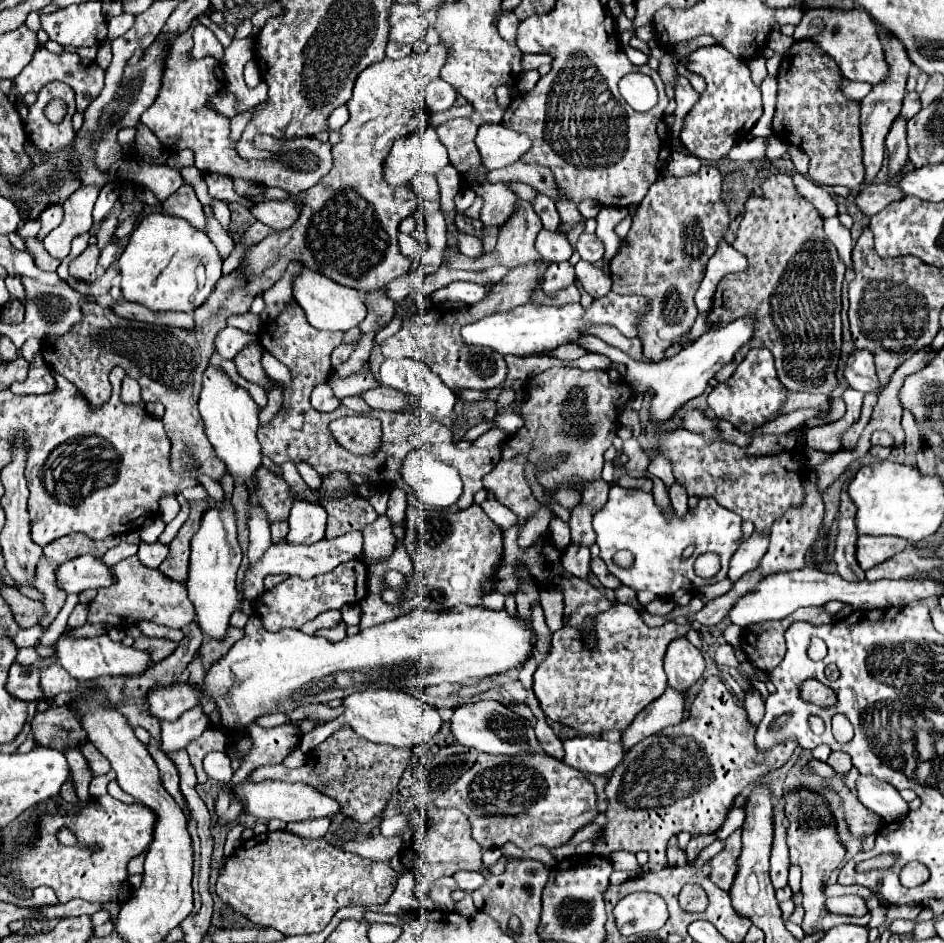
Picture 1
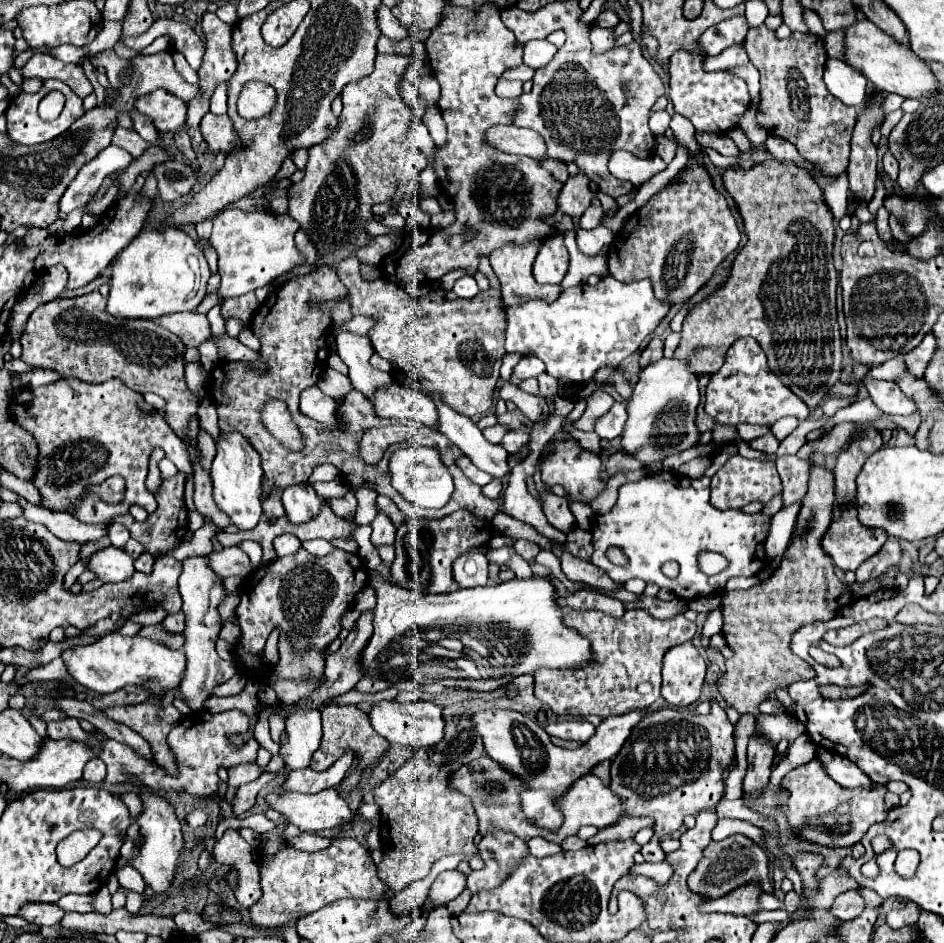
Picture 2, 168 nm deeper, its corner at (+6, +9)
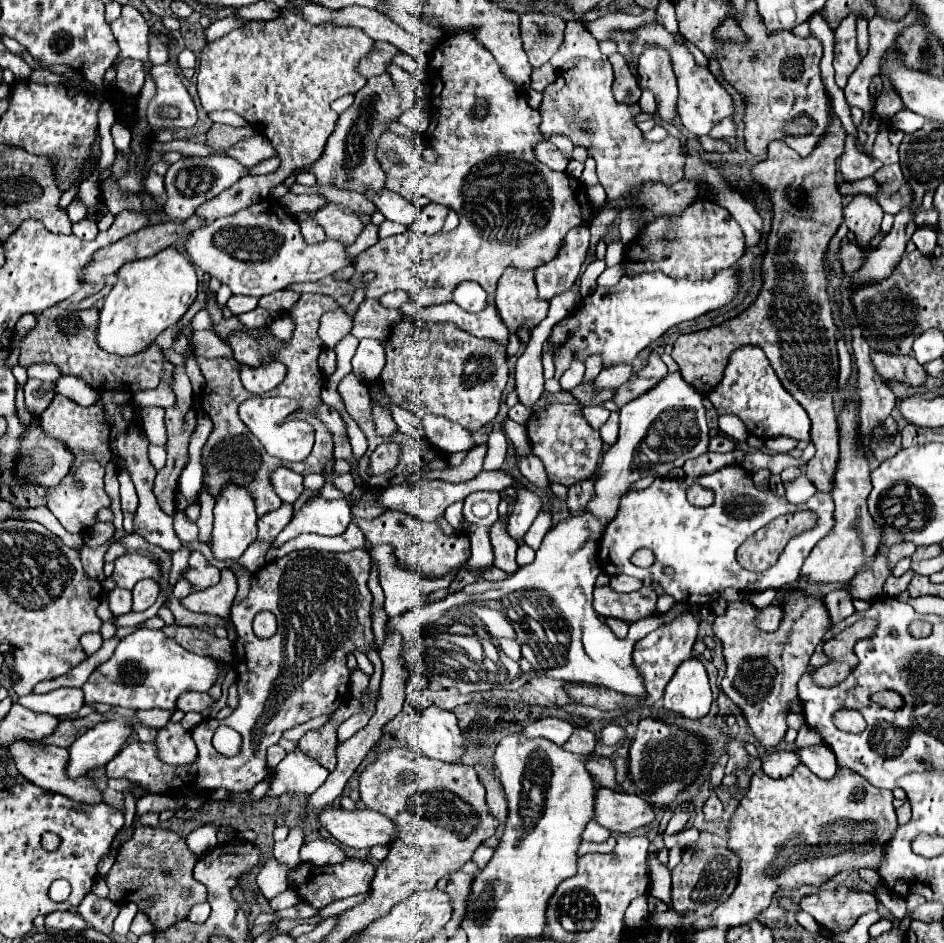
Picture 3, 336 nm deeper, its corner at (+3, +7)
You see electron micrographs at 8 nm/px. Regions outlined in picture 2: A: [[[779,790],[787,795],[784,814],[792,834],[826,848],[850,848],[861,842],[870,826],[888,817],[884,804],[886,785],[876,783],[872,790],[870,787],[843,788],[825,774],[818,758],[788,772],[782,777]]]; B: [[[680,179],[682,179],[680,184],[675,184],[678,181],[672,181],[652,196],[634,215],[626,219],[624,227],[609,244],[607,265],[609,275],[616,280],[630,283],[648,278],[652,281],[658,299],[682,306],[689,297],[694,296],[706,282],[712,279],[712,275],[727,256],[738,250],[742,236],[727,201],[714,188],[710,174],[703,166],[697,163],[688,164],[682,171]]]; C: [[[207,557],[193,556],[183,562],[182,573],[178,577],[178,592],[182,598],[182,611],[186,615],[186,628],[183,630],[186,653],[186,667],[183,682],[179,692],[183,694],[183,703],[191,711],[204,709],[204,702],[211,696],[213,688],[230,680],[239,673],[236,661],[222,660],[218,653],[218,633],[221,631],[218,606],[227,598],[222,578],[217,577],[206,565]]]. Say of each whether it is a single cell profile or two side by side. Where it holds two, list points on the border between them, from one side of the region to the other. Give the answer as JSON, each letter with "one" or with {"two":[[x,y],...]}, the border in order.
{"A":"one","B":"one","C":"one"}

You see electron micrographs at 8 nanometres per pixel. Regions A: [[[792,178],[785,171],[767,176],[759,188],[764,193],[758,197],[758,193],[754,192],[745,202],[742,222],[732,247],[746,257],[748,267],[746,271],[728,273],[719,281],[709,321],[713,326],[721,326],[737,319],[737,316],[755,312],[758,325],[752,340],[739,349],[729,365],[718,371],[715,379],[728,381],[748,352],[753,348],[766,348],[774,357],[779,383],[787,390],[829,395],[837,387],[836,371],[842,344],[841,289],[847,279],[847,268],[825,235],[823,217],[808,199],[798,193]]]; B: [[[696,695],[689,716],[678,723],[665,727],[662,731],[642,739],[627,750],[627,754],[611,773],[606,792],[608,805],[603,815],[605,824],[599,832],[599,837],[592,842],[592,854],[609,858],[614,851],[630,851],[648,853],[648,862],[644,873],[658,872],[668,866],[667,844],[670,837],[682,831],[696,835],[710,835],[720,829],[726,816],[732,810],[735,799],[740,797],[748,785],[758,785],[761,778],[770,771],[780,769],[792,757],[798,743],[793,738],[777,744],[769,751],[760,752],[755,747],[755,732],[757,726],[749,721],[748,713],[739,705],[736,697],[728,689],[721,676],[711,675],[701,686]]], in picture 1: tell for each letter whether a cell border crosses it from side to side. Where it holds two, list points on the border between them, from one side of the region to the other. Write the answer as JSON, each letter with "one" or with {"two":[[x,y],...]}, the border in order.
{"A":"one","B":"one"}

